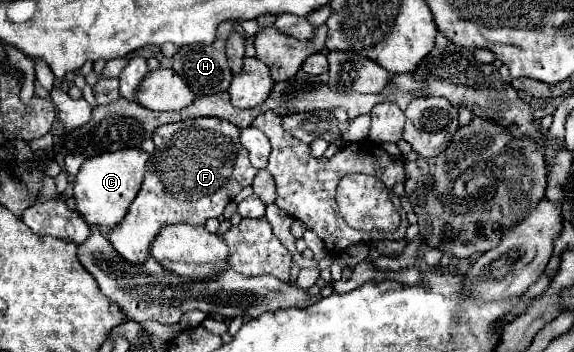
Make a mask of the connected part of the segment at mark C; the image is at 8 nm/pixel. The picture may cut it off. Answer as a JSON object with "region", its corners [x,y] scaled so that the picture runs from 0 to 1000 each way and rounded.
{"region":[[[218,420],[207,432],[169,438],[145,460],[145,472],[138,477],[138,494],[131,506],[127,545],[131,545],[134,597],[148,619],[152,636],[169,642],[176,659],[190,659],[214,625],[225,580],[235,568],[235,557],[249,523],[256,449],[260,449],[260,438],[249,432],[246,420]]]}

